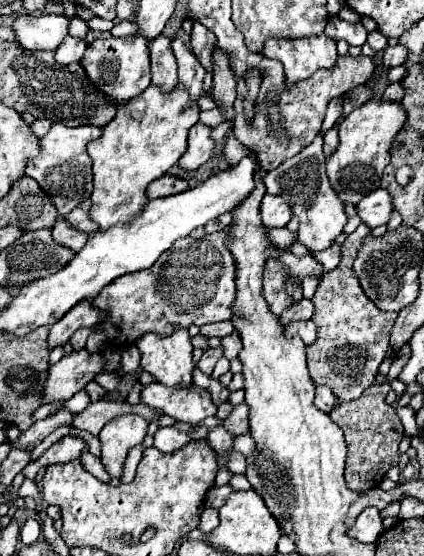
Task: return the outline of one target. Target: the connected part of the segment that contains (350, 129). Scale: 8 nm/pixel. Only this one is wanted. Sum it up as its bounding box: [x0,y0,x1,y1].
[327,97,407,205]

